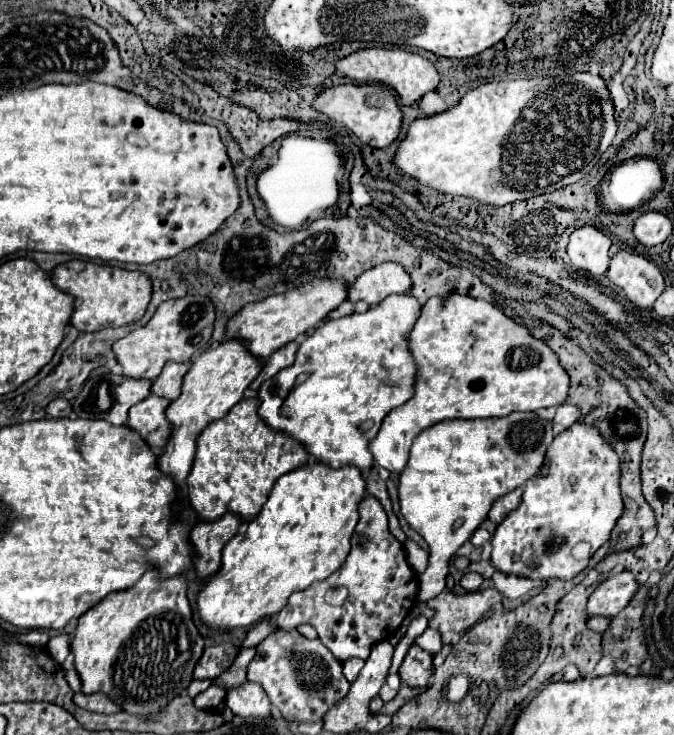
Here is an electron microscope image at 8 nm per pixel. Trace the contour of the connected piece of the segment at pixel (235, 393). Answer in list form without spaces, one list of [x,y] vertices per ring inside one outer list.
[[[236,338],[220,342],[216,348],[204,350],[200,356],[194,358],[190,372],[184,376],[182,394],[178,400],[174,400],[166,412],[168,420],[174,426],[174,432],[166,444],[164,454],[158,458],[158,466],[162,472],[170,474],[174,482],[178,484],[180,502],[184,500],[184,480],[192,468],[194,452],[196,452],[196,438],[208,426],[208,422],[224,418],[228,410],[238,404],[244,396],[244,390],[256,380],[260,370],[264,368],[264,360],[258,360],[252,356],[244,344]]]

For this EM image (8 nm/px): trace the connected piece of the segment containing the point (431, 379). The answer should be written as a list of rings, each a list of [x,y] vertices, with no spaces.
[[[450,294],[446,298],[430,298],[414,330],[410,334],[410,350],[418,364],[416,376],[416,392],[408,404],[392,410],[378,432],[378,436],[370,444],[370,452],[382,468],[388,472],[402,472],[408,456],[412,440],[432,424],[438,424],[448,418],[502,418],[512,412],[536,412],[540,408],[560,406],[568,398],[570,376],[560,366],[556,352],[544,342],[534,338],[526,326],[508,318],[498,306],[486,300]]]

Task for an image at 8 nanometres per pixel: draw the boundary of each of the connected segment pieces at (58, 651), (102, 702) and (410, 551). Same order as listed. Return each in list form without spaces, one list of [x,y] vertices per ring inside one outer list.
[[[58,634],[58,636],[52,636],[48,646],[46,646],[48,654],[52,656],[54,662],[58,664],[64,664],[68,654],[70,654],[70,636],[68,634]]]
[[[82,692],[74,694],[74,704],[88,710],[88,712],[104,712],[104,714],[112,714],[118,712],[120,708],[116,708],[116,704],[112,704],[110,700],[106,700],[106,696],[100,696],[100,692],[92,694],[92,696],[84,696]]]
[[[406,540],[404,548],[406,548],[406,554],[408,554],[410,566],[412,566],[418,574],[422,574],[427,568],[429,558],[428,552],[422,550],[422,548],[420,548],[416,542],[412,542],[412,540]]]

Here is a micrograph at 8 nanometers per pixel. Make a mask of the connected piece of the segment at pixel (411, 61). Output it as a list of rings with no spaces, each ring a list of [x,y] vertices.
[[[384,48],[358,50],[358,52],[338,60],[336,68],[340,72],[344,72],[348,78],[356,80],[356,82],[378,82],[378,84],[394,88],[400,94],[402,104],[406,104],[406,106],[410,106],[416,100],[420,100],[426,92],[436,90],[436,86],[440,82],[438,70],[436,70],[436,66],[430,60],[422,58],[420,54],[398,50],[398,48],[394,48],[394,50],[384,50]]]

